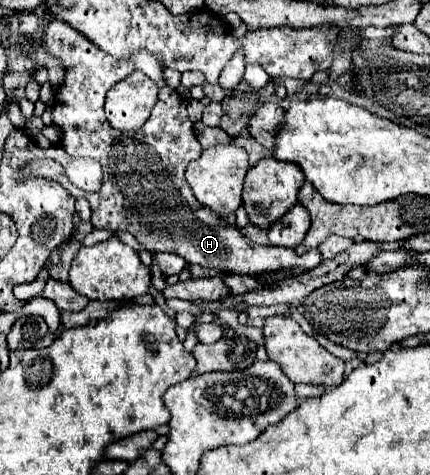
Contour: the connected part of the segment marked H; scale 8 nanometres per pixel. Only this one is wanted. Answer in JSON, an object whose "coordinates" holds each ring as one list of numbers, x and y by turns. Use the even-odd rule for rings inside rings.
{"coordinates":[[55,18,45,26,41,44,51,56,59,58,65,68,65,80,57,88,51,112,53,126,61,130,61,148,69,156,95,158,103,166,103,188,95,194,77,194,77,198,85,196,91,204,93,228,123,230,133,234,149,252,171,252,185,258,189,264,219,268,231,274,255,276,297,266,309,270,321,264,321,254,317,250,297,256,289,248,259,246,251,242,237,230,237,226,227,226,223,218,195,200,185,180,185,168,191,160,201,156,203,148,193,132,185,100,165,84,163,68,153,54,141,50,129,60,115,60,101,48,93,46,93,42,81,32,75,32,69,24],[137,68,159,86,159,98,141,128,121,132,107,122,103,104,107,90]]}

